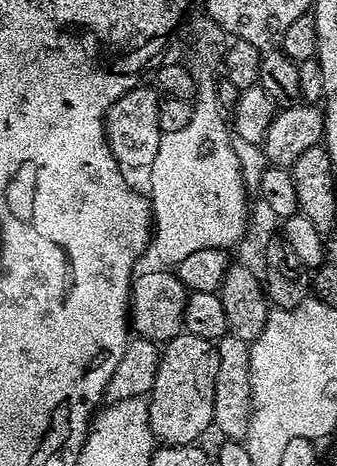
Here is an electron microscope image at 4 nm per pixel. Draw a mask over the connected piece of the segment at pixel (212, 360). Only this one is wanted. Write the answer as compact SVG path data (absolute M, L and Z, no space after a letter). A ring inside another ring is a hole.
M182 332L178 336L174 336L169 342L163 343L162 353L160 355L160 363L158 364L158 372L154 376L154 384L148 398L148 419L150 420L150 428L153 435L165 446L190 446L201 441L200 437L207 432L208 426L214 422L214 380L218 376L218 356L220 353L216 350L216 342L211 338L203 338L202 336L194 336L187 332Z

